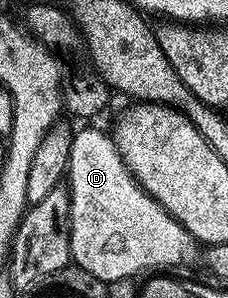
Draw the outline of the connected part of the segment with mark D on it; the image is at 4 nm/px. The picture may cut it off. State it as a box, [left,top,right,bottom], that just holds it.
[65,126,192,282]

